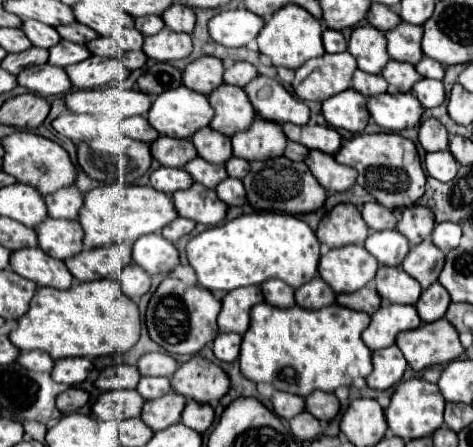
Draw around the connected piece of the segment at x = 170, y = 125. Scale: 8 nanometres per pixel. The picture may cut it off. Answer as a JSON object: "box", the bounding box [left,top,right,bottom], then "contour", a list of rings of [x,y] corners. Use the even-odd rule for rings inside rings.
{"box":[147,85,213,139],"contour":[[[181,85],[163,91],[163,95],[153,101],[147,119],[159,135],[189,139],[195,131],[209,125],[213,119],[213,107],[205,95]]]}

